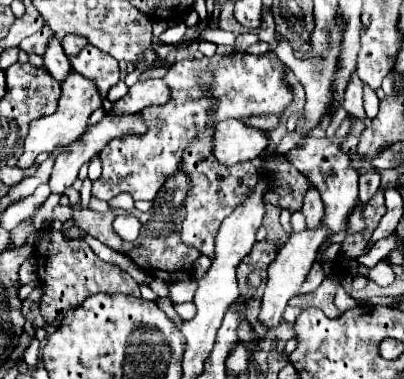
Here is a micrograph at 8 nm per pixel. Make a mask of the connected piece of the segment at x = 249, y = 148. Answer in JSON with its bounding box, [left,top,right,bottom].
[212,119,270,167]

